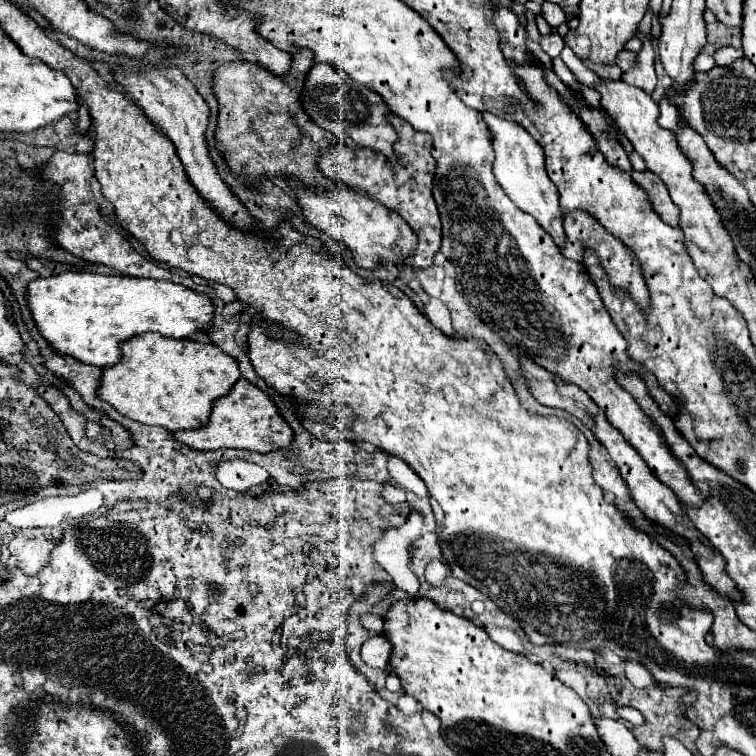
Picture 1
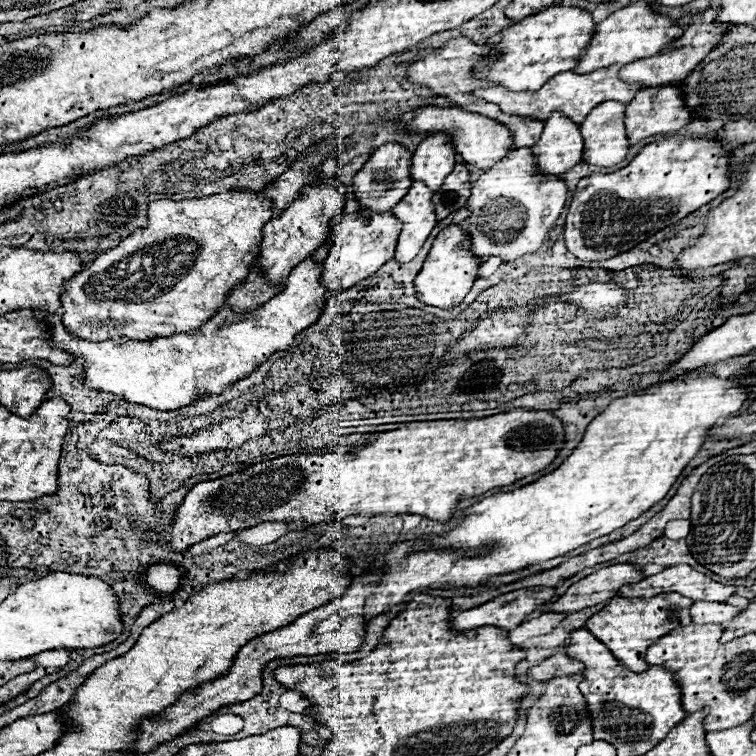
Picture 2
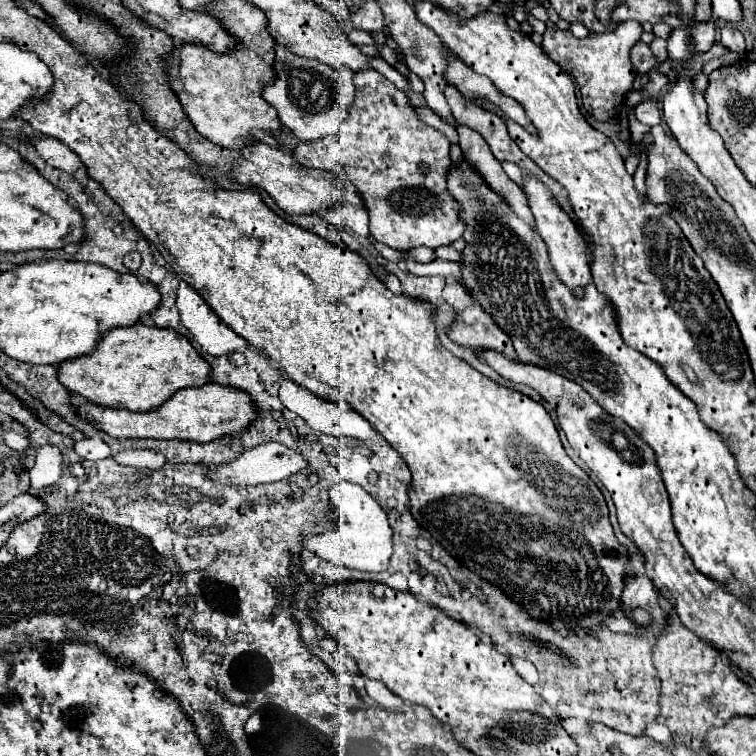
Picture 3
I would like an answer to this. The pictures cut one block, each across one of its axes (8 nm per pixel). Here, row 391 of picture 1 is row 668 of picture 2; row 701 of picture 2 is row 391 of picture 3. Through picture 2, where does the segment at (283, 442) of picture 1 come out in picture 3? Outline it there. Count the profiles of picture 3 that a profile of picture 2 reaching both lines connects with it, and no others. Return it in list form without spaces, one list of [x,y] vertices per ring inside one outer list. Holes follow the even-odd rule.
[[[206,384],[200,388],[178,390],[160,408],[150,412],[130,412],[102,408],[94,404],[80,404],[78,412],[88,420],[98,420],[100,428],[112,438],[152,438],[152,440],[190,440],[190,442],[212,442],[222,436],[240,436],[250,424],[258,420],[258,408],[250,404],[250,396],[240,388],[226,388],[224,384]],[[142,434],[142,436],[134,436]]]

